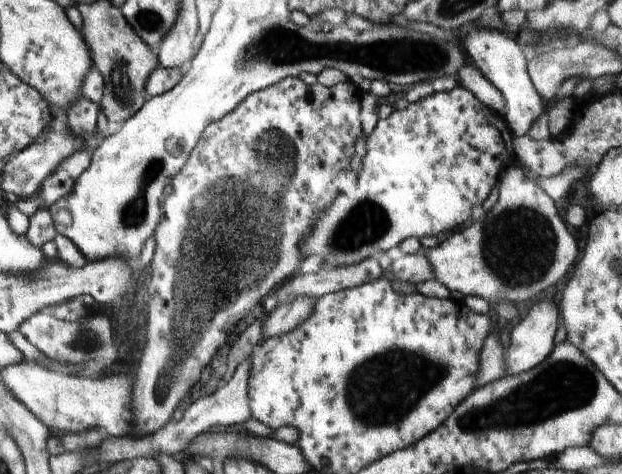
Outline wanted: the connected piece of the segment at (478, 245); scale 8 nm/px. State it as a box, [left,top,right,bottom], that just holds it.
[421,161,579,308]

